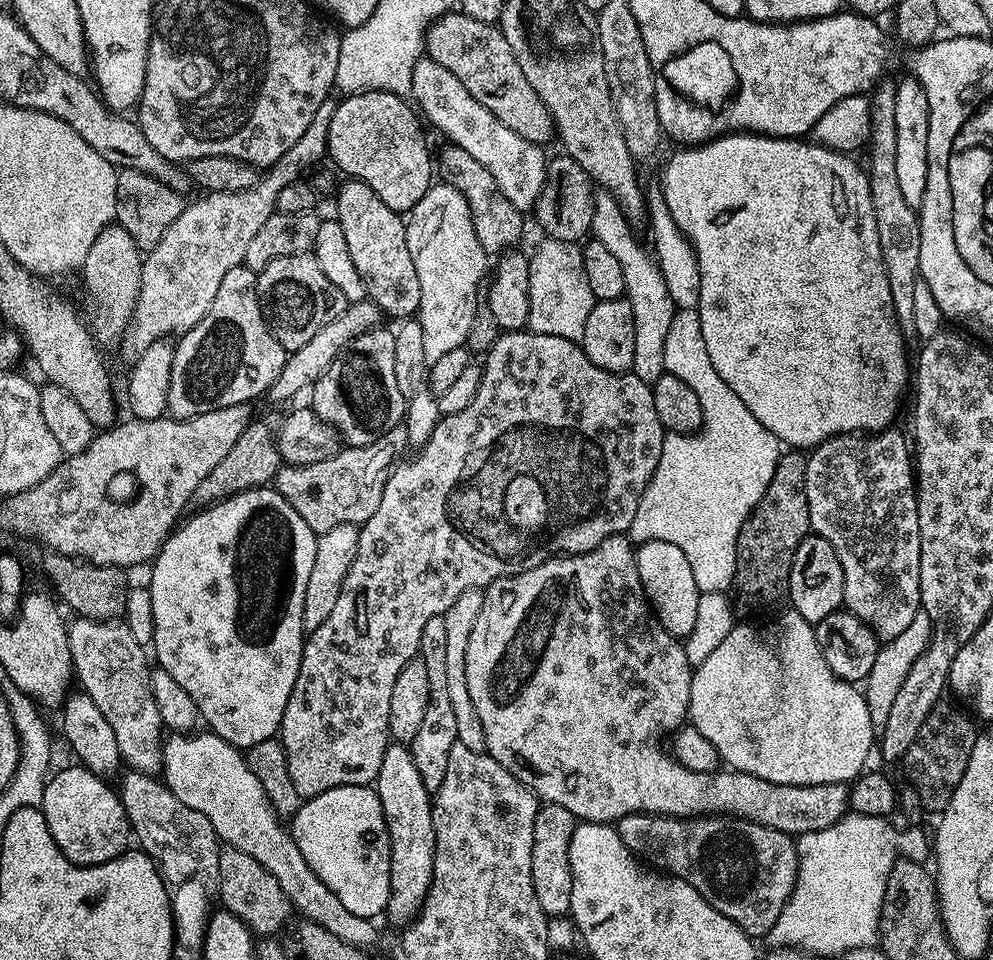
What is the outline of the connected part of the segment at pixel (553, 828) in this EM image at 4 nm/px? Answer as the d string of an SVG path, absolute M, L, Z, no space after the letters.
M547 802L541 803L534 818L534 850L532 851L532 877L538 906L550 918L567 917L572 910L572 871L570 870L570 838L578 821L566 810Z

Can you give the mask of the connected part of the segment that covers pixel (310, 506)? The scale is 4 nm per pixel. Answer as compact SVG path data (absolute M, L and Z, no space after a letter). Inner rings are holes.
M397 426L366 446L341 447L322 462L281 467L276 474L274 487L278 494L282 494L282 498L286 498L286 502L290 502L290 506L294 506L294 510L298 510L298 518L302 518L302 522L306 522L312 532L319 534L343 524L359 526L368 521L374 510L378 510L384 481L397 463L396 455L407 444L407 427Z

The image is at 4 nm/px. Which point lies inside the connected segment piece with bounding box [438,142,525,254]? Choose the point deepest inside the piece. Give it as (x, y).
(498, 225)

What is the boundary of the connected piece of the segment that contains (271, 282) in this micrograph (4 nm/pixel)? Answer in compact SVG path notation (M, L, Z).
M294 254L290 258L274 258L270 266L266 266L256 277L256 289L260 299L260 309L268 328L274 338L288 352L298 350L298 346L306 346L322 326L334 322L347 310L349 301L322 274L322 266L318 266L315 256L311 254Z

